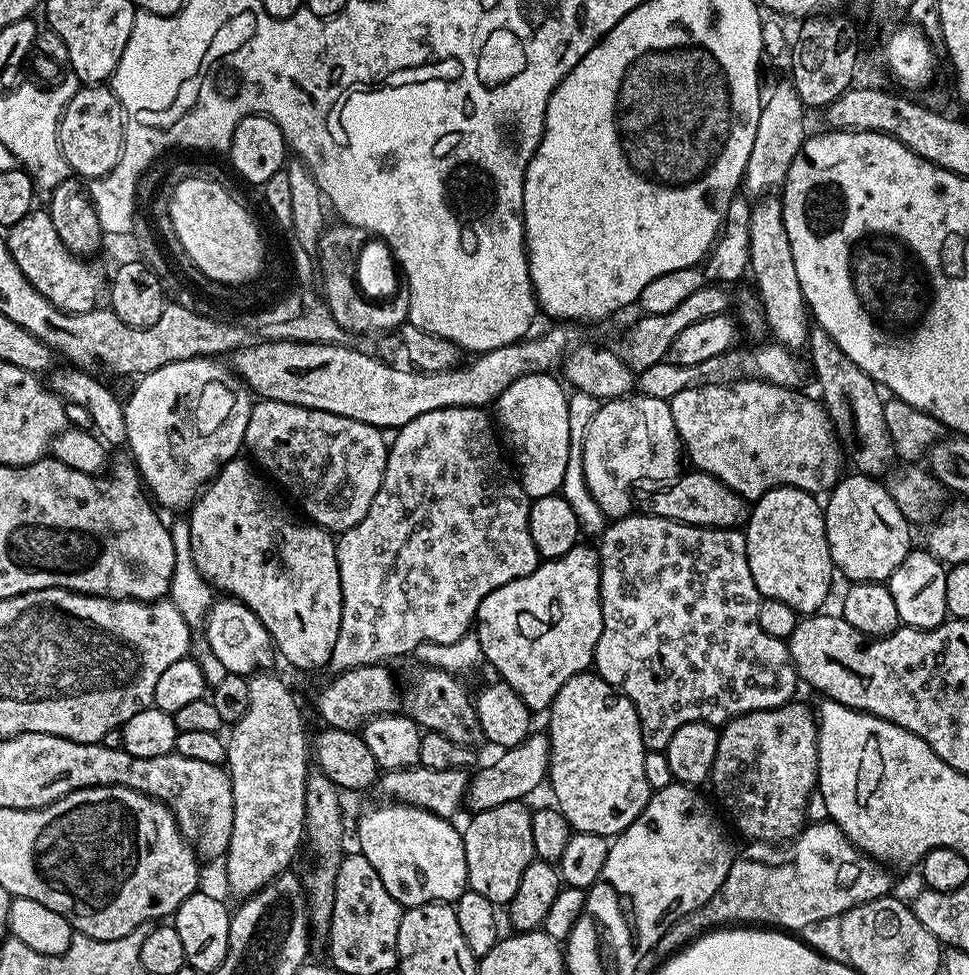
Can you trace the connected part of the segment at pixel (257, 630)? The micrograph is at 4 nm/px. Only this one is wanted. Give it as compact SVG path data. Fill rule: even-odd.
M224 596L215 599L205 616L202 632L206 634L207 651L212 652L225 672L251 675L259 670L269 669L276 652L269 632L261 620L239 600Z

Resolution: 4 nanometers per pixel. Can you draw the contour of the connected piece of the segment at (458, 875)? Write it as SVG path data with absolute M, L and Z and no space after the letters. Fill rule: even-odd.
M384 802L381 808L372 808L360 820L356 836L360 839L358 850L378 870L382 886L402 906L413 908L419 904L439 904L454 902L468 888L468 871L466 870L466 850L461 829L455 828L452 820L443 820L441 816L430 814L421 808L409 804Z

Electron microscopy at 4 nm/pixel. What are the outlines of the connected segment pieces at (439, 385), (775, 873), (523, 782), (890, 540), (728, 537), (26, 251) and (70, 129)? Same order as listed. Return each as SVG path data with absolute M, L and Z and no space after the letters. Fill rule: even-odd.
M560 322L557 328L548 328L537 340L525 338L515 340L513 344L504 344L489 352L479 353L473 364L457 366L446 372L421 372L409 370L407 367L395 368L392 364L383 364L379 355L367 356L354 346L344 344L307 344L293 340L274 340L265 338L261 344L237 348L230 356L230 367L257 397L286 402L294 406L306 406L314 410L322 410L330 414L338 414L342 418L354 418L358 422L366 422L381 430L398 430L406 426L406 422L414 422L418 414L430 414L430 410L443 408L484 408L495 405L500 395L511 383L517 382L524 375L551 373L563 365L576 339L575 327Z
M831 822L809 823L799 836L783 846L763 842L752 842L747 846L749 848L744 848L741 852L739 849L726 874L726 882L722 882L722 886L714 890L714 898L710 898L690 914L678 918L678 922L674 922L674 926L670 926L666 934L662 934L655 947L657 953L661 952L661 957L675 956L681 948L687 948L692 941L721 926L779 926L784 930L808 928L811 924L820 924L831 916L839 917L854 906L865 904L868 900L877 900L893 891L893 873L880 861L864 855L850 842L850 838L846 838L846 834L842 834L840 827Z
M539 730L529 734L518 746L503 749L497 760L490 761L485 768L477 767L471 773L466 797L467 811L475 814L482 810L490 810L494 806L502 806L506 802L527 801L529 799L527 796L540 783L543 785L547 781L551 753L547 735Z
M863 474L851 475L845 475L836 487L827 493L828 504L826 500L823 505L830 558L834 568L841 571L851 582L887 582L894 570L902 566L906 554L913 547L912 536L908 533L910 522L902 514L902 510L898 510L894 498L890 498L887 487L879 479Z
M629 514L623 516L621 520L612 520L608 527L604 529L603 536L598 540L598 551L600 553L600 605L602 606L602 634L598 638L598 646L596 647L596 655L594 657L594 671L596 675L601 676L606 682L610 682L610 686L614 686L617 692L626 694L626 698L630 698L630 702L634 702L636 713L640 719L640 729L642 730L642 742L645 749L650 752L663 752L668 747L670 738L674 738L674 730L678 730L678 726L686 726L690 722L704 721L705 724L713 726L723 726L732 719L733 716L741 716L747 712L757 712L758 710L770 710L777 708L783 704L789 703L793 699L792 696L796 692L796 684L798 685L798 677L796 667L792 665L790 658L790 650L785 641L774 638L770 634L766 634L766 630L762 630L762 626L758 622L758 610L760 609L761 594L758 586L754 586L754 574L750 574L750 562L746 554L746 538L744 532L735 528L708 528L702 525L687 525L686 522L671 521L670 518L658 516L645 516L643 514Z
M33 210L26 214L26 218L22 218L22 222L11 225L7 229L6 239L8 241L8 249L12 251L14 262L22 270L22 274L30 282L30 286L34 286L34 290L38 290L38 294L42 294L42 298L46 298L58 310L63 312L88 312L91 308L97 307L99 298L102 296L102 288L100 292L100 272L94 265L88 264L87 259L72 255L72 251L68 249L62 242L62 238L58 238L58 230L51 228L52 219L46 210Z
M89 84L78 89L60 116L60 152L69 169L85 181L107 177L120 161L120 151L124 148L124 122L124 108L111 87Z

